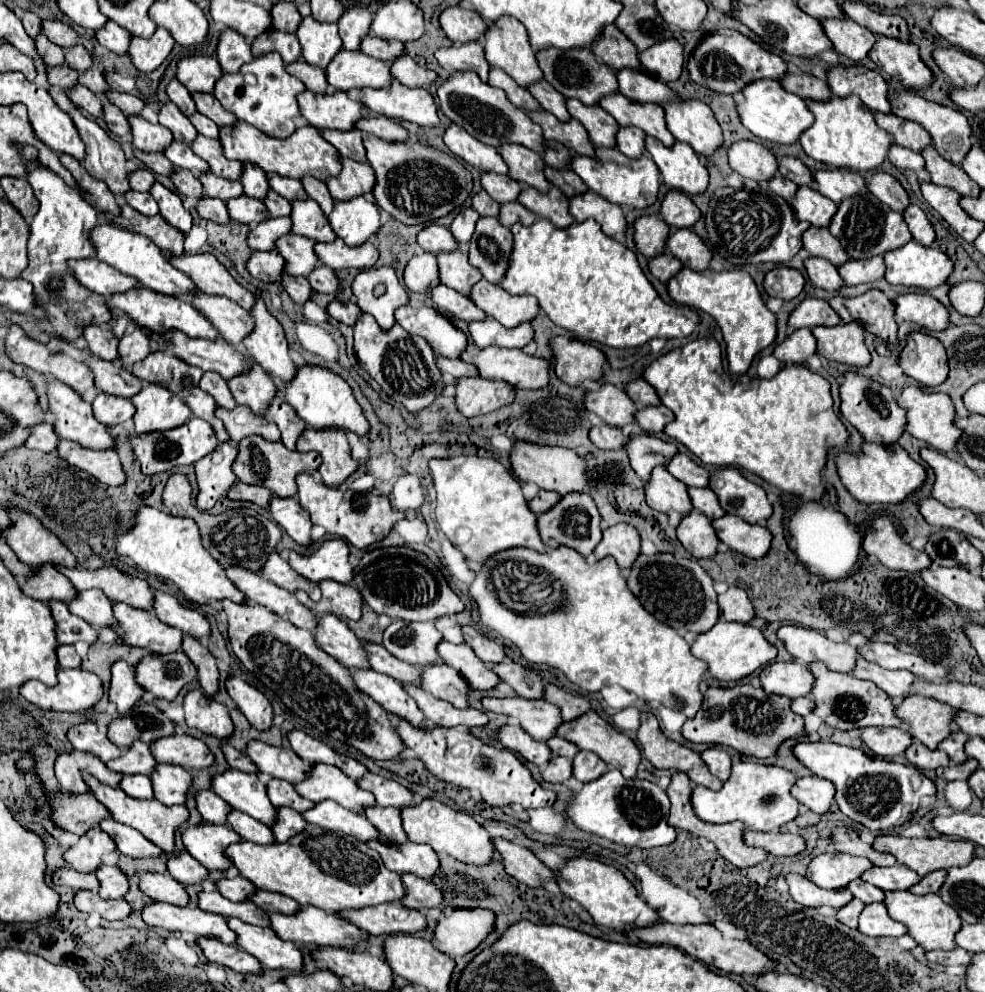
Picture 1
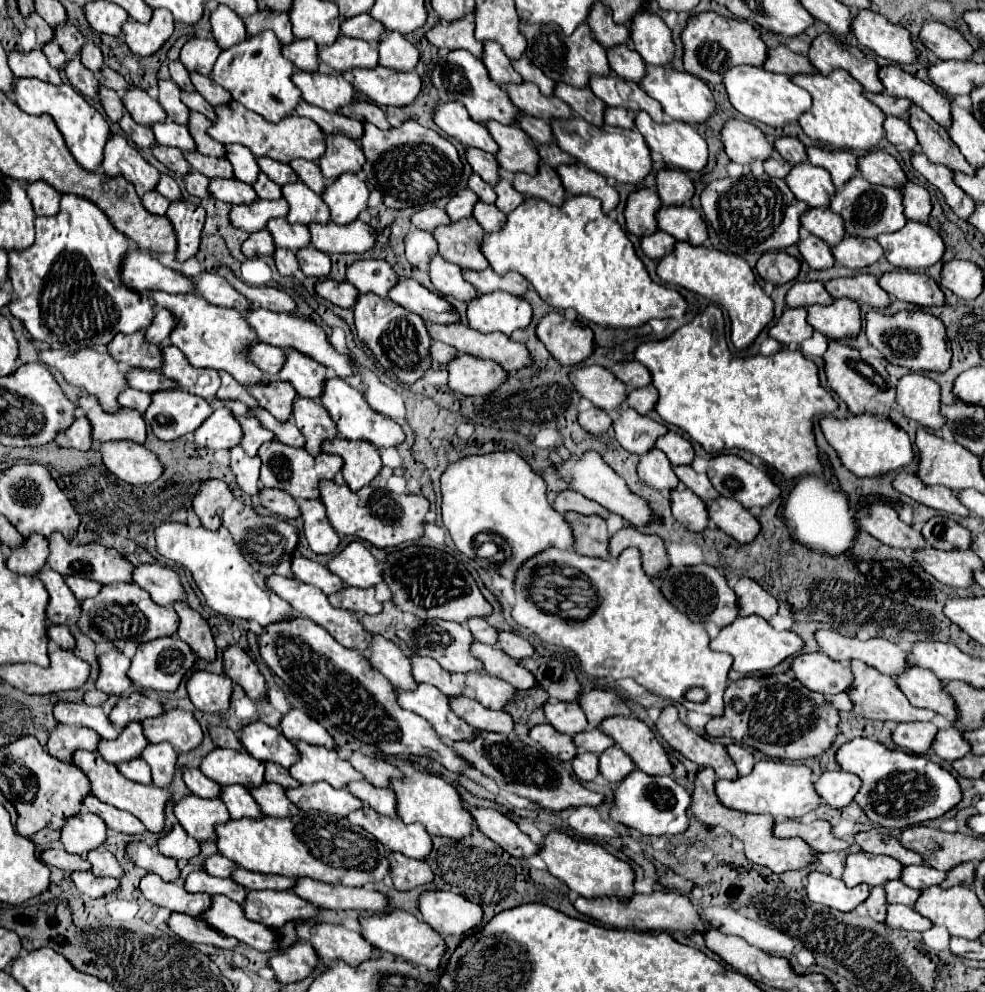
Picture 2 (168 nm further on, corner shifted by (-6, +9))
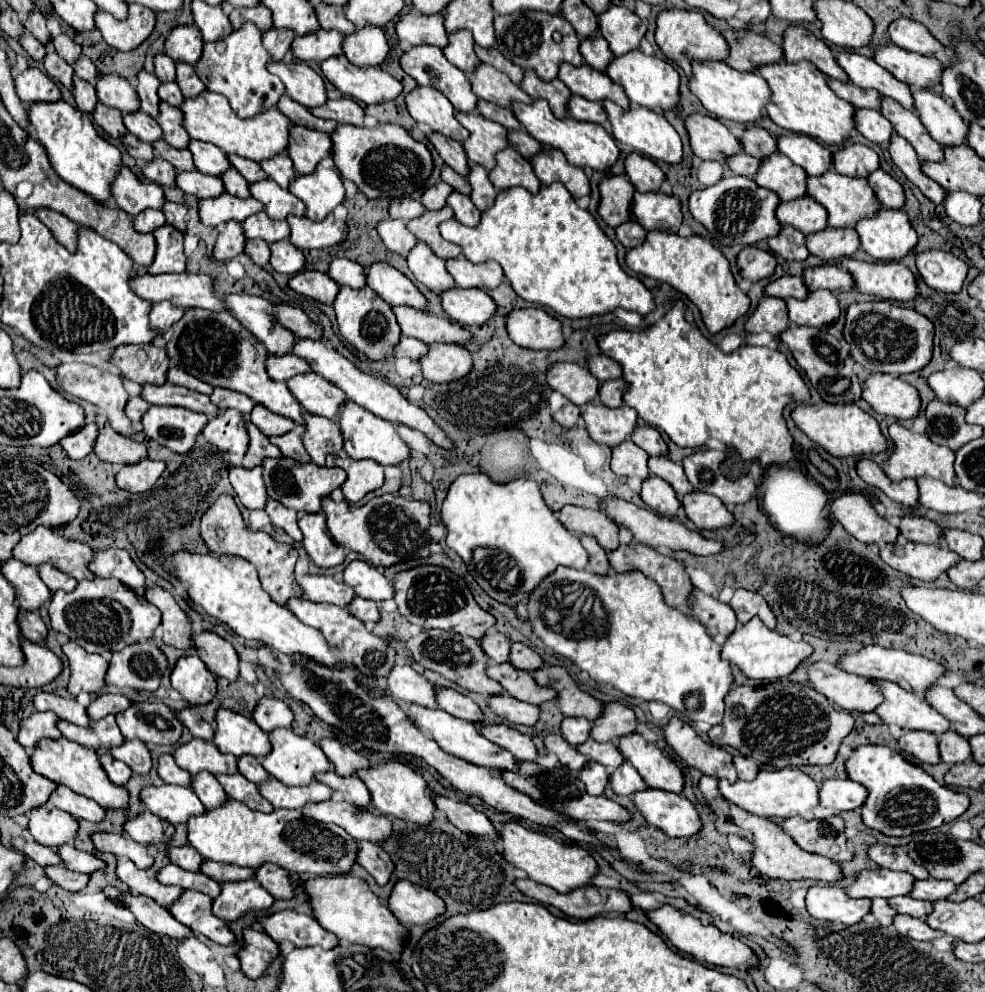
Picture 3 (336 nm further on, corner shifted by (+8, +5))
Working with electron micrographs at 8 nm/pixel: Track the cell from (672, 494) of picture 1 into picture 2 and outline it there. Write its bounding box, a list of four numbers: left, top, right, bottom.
[637,448,679,492]

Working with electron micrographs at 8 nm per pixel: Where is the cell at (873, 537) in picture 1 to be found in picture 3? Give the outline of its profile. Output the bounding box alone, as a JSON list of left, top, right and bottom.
[831,494,899,544]

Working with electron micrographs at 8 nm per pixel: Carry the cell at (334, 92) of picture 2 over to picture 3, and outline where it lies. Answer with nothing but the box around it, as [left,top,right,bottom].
[267,60,327,108]

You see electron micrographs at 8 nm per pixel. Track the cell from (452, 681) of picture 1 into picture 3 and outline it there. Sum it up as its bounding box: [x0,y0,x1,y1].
[489,694,539,726]

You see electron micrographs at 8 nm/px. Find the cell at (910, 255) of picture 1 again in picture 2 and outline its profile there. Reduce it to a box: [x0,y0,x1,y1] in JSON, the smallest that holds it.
[877,222,945,270]

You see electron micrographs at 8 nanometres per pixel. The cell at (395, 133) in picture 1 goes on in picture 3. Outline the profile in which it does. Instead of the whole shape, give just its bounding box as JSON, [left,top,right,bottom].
[309,98,363,126]

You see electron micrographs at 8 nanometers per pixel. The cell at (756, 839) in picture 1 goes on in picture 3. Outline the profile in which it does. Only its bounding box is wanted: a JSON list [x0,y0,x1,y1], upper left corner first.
[783,816,855,862]

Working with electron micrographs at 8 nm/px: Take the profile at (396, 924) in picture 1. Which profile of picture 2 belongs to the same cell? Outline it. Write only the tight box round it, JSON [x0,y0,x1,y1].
[295,878,389,912]

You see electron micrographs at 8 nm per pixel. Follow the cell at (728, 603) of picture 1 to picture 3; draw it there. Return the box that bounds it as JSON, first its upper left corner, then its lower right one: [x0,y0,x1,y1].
[731,588,777,628]

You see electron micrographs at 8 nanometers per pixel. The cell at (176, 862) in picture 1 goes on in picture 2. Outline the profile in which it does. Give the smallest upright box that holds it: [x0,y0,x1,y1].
[157,824,201,860]

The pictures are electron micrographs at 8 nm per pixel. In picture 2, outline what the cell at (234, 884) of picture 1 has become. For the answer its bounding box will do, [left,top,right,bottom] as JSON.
[205,854,239,878]

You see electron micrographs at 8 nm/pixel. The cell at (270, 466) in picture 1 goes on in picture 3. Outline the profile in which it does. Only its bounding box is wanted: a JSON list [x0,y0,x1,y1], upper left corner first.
[261,458,347,514]

